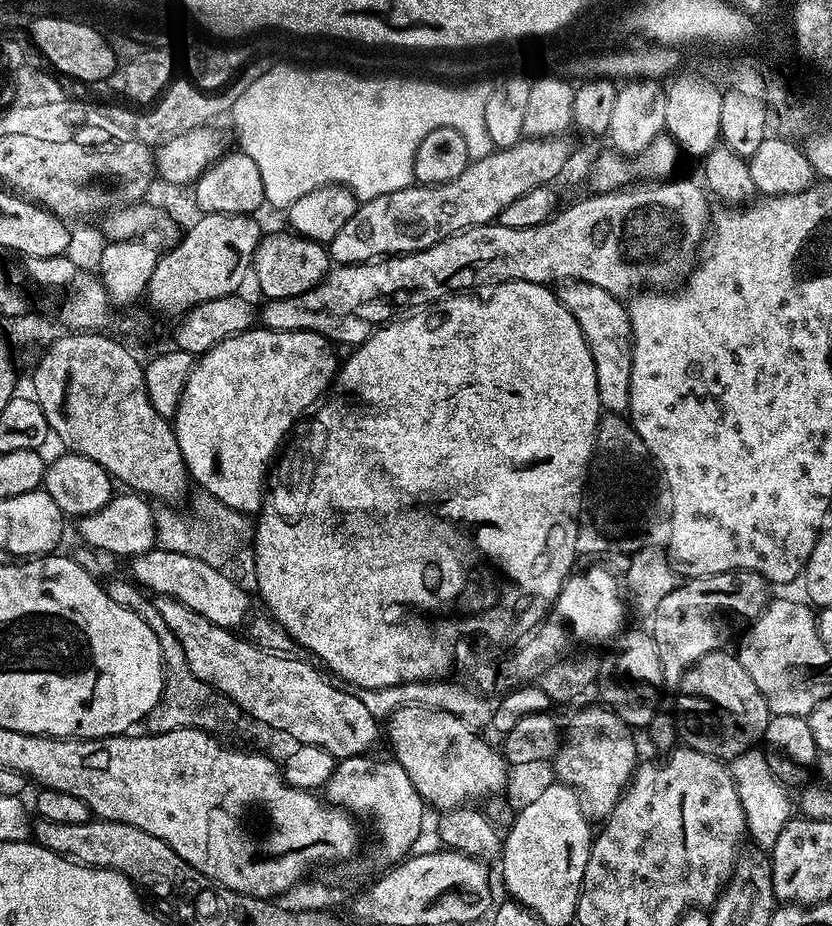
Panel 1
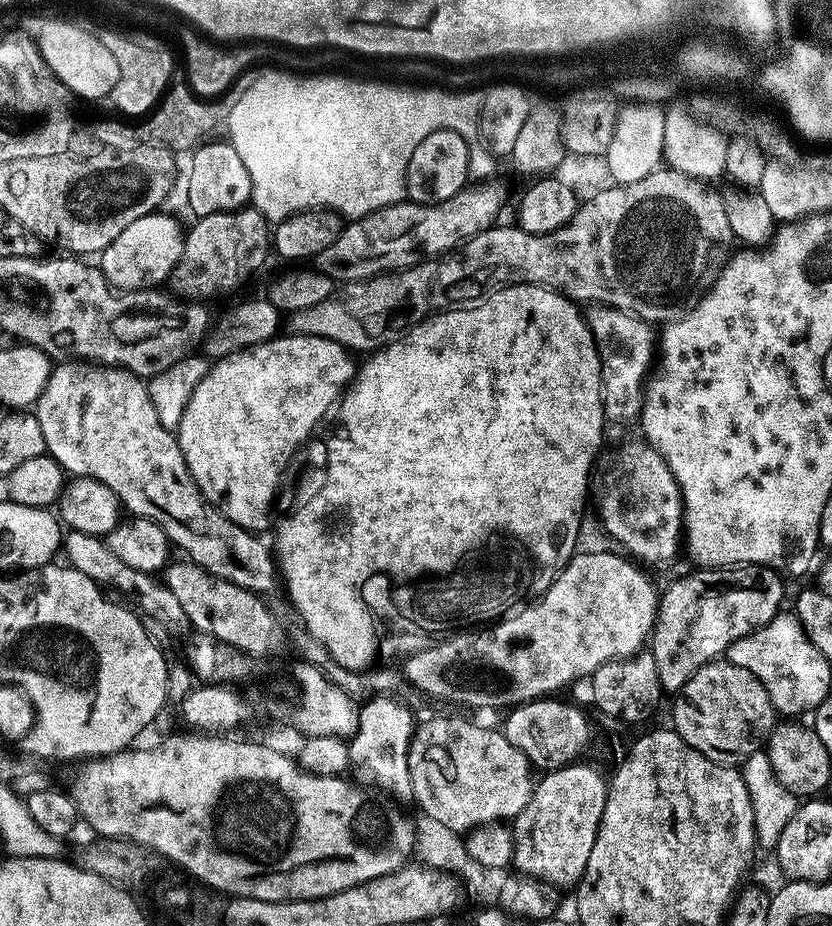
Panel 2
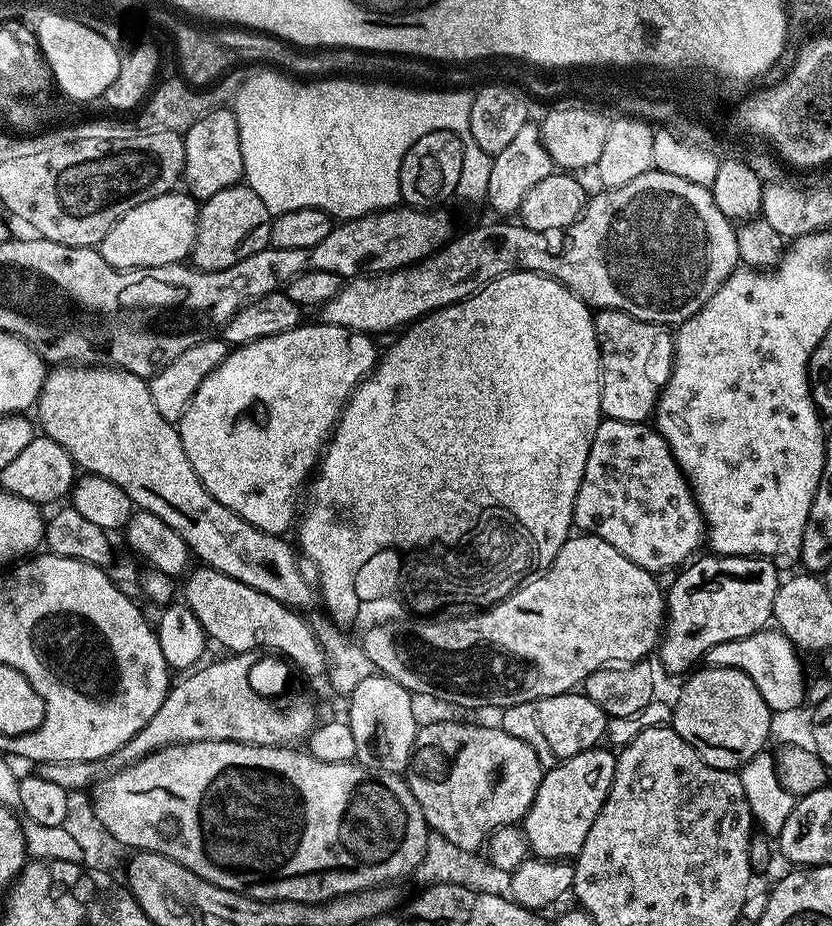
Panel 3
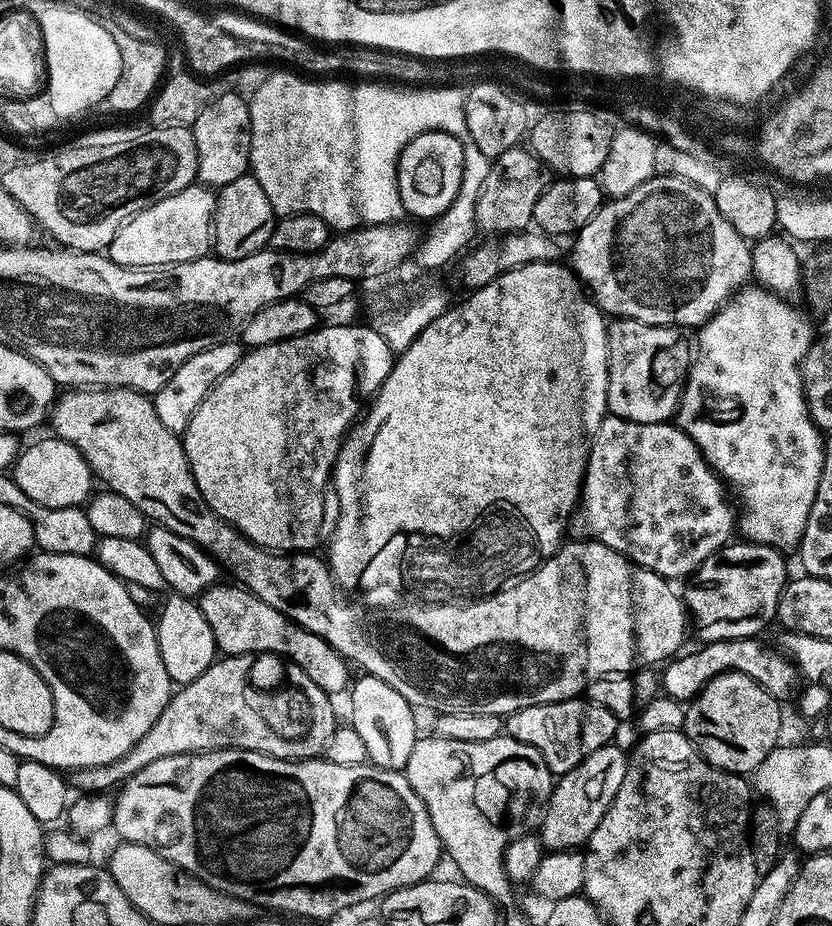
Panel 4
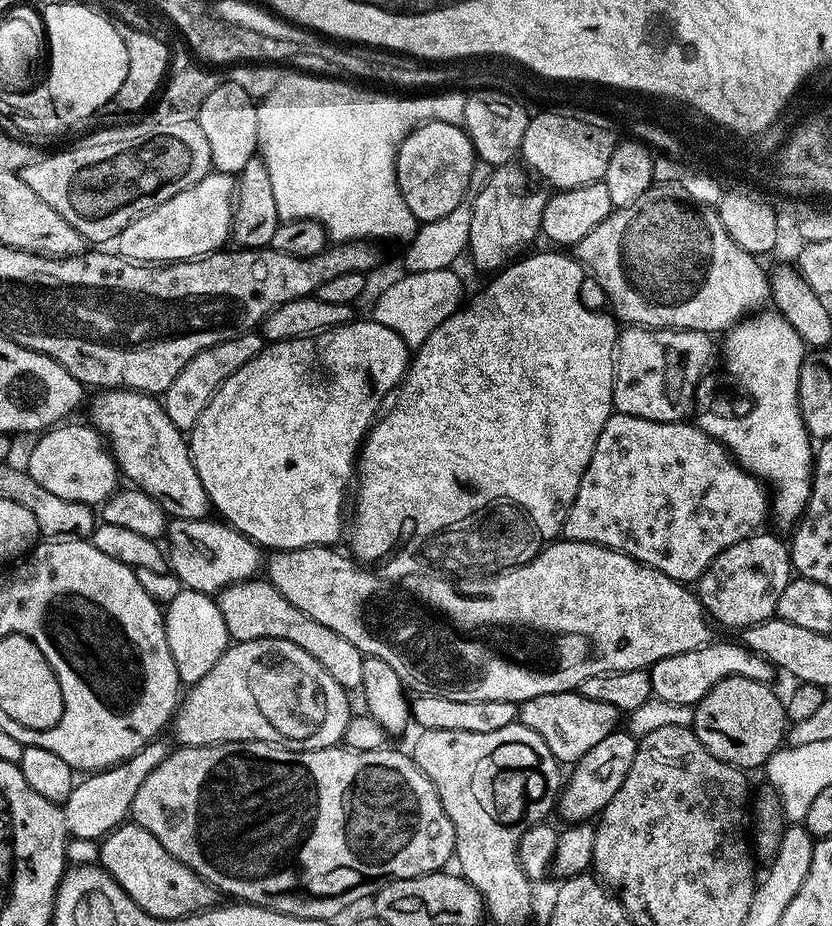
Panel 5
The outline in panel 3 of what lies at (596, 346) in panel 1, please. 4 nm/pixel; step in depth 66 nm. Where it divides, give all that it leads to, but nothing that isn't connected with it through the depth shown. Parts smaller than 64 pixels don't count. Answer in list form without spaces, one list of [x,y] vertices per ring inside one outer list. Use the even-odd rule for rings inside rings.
[[[600,310],[594,316],[596,337],[600,347],[600,410],[609,420],[621,420],[631,424],[642,424],[653,419],[657,411],[660,394],[668,387],[676,363],[674,336],[667,327],[636,320],[624,312]]]

